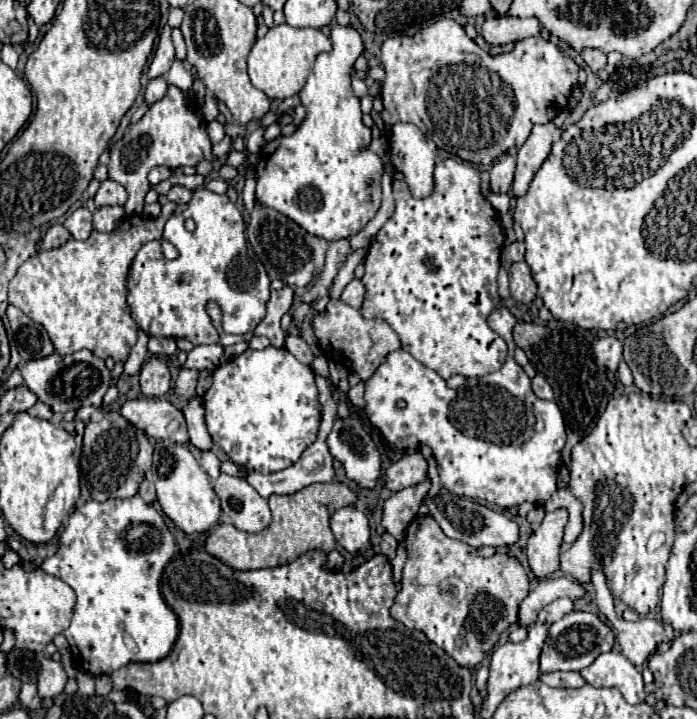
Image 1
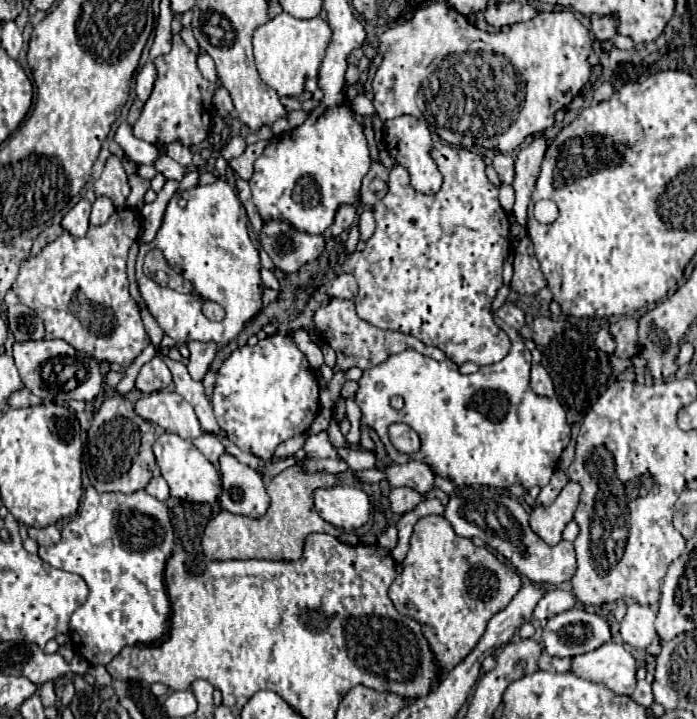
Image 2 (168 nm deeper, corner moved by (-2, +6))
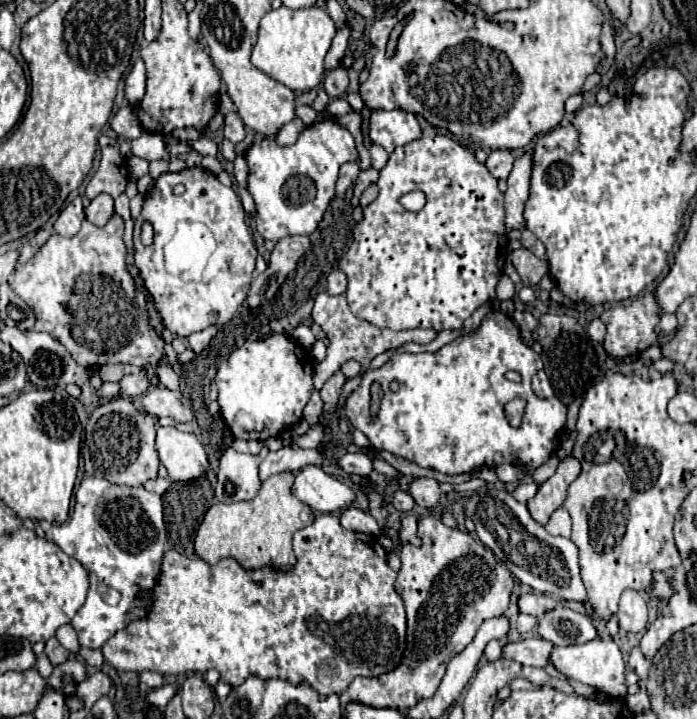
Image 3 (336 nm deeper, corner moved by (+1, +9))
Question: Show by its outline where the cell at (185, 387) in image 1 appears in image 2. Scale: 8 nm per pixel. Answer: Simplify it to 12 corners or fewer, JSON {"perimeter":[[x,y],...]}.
{"perimeter":[[189,342],[189,374],[203,380],[215,342]]}

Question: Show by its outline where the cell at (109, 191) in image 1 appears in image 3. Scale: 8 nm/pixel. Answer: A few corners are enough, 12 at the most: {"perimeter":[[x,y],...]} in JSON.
{"perimeter":[[118,145],[102,149],[102,161],[90,183],[88,199],[124,193],[126,161]]}

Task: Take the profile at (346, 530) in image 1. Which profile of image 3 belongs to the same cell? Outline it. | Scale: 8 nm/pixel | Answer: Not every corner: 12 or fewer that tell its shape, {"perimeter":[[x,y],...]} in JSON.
{"perimeter":[[306,465],[292,493],[316,513],[352,507],[356,493],[340,479]]}

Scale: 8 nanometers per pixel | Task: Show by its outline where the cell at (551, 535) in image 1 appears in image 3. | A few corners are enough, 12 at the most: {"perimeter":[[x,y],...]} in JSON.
{"perimeter":[[574,457],[540,485],[528,501],[532,519],[540,525],[562,507],[568,485],[580,475]]}

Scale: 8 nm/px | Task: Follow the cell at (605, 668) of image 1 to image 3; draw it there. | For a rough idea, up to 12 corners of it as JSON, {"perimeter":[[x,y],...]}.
{"perimeter":[[606,622],[584,645],[554,647],[552,665],[610,697],[628,693],[624,659]]}

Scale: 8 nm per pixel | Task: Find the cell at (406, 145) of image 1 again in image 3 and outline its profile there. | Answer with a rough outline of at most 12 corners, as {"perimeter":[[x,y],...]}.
{"perimeter":[[372,111],[370,139],[388,153],[422,137],[416,115]]}

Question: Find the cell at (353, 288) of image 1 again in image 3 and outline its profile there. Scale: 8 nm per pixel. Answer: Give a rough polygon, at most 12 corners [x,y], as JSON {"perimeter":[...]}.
{"perimeter":[[334,269],[328,275],[328,293],[342,295],[348,287],[346,273]]}

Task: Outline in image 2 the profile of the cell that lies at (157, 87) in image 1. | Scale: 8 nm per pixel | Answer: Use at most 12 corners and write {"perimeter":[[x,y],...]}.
{"perimeter":[[151,60],[135,78],[135,92],[145,102],[153,90],[157,72]]}

